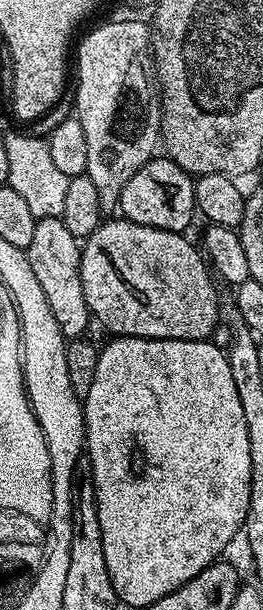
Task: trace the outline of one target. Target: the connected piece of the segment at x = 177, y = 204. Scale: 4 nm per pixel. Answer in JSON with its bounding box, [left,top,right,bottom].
[119,158,197,233]

